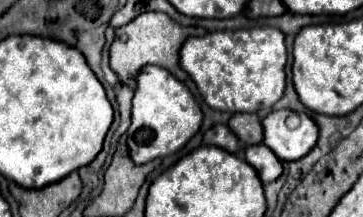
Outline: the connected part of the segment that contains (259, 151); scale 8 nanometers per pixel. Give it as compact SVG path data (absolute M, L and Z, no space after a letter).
M255 144L245 150L245 160L257 170L259 178L263 184L269 184L279 178L281 174L281 160L265 146L265 144Z

